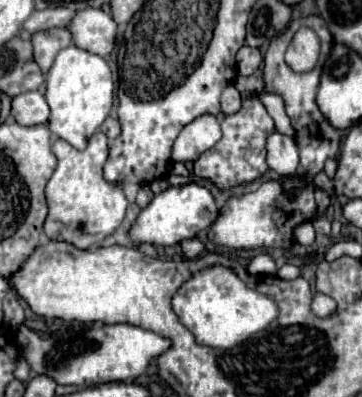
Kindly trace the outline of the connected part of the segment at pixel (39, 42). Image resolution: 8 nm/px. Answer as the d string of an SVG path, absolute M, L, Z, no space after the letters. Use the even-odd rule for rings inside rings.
M57 27L57 29L45 29L41 33L33 35L33 49L35 49L35 63L41 67L43 73L49 71L53 65L55 55L73 45L73 37L67 27Z

